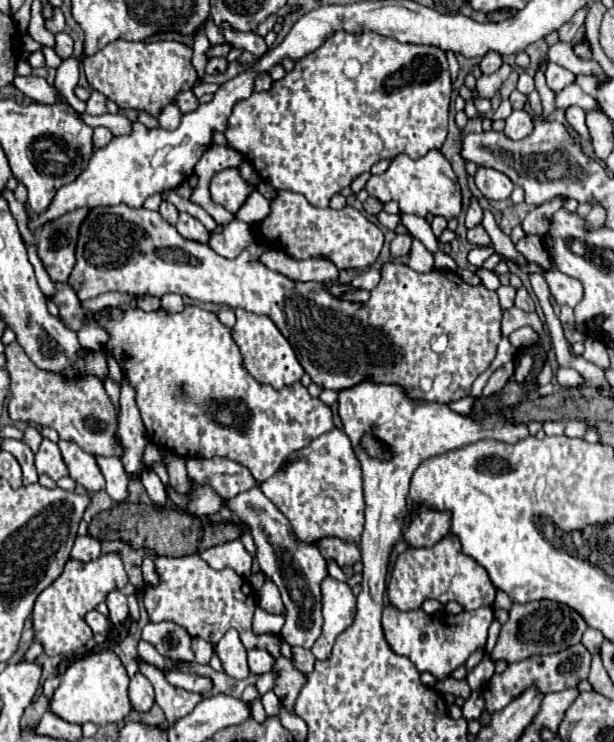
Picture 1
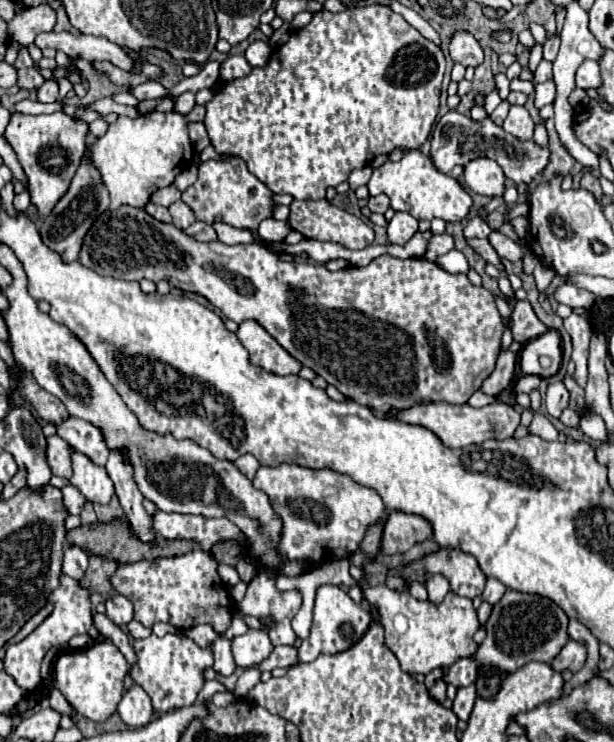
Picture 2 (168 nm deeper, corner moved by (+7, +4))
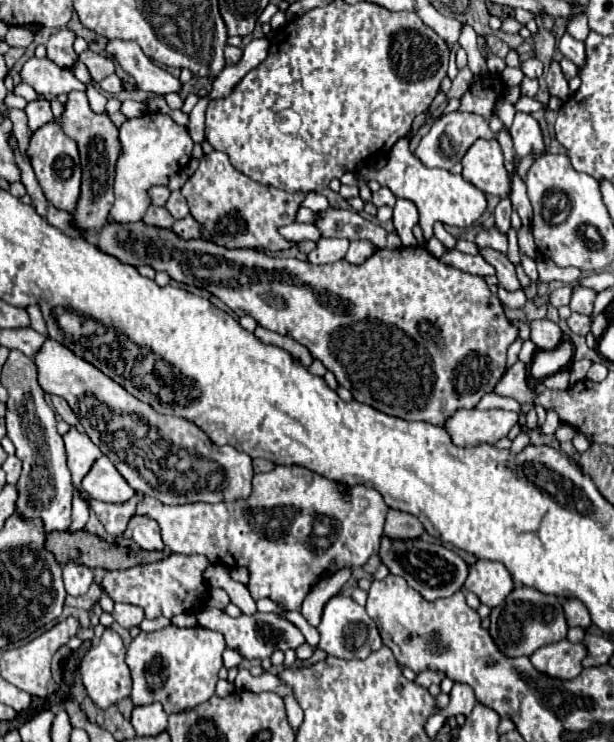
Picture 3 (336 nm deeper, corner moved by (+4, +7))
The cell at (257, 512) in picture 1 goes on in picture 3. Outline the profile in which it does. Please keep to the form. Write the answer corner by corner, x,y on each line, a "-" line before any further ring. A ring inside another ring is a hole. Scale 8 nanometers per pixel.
47,339
35,355
35,365
43,391
69,401
89,439
111,459
137,493
155,497
165,505
195,501
219,503
251,495
251,479
255,473
247,453
231,445
213,445
197,425
183,417
157,413
149,403
139,401
119,383
53,339

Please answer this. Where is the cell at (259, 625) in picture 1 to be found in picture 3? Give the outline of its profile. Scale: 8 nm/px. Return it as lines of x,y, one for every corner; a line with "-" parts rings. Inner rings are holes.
167,625
161,631
145,633
141,631
127,647
127,665
133,675
133,705
163,705
165,713
183,713
199,703
205,703
215,695
215,685
219,681
217,673
223,667
221,653
225,651
225,637
219,631
205,627
179,629

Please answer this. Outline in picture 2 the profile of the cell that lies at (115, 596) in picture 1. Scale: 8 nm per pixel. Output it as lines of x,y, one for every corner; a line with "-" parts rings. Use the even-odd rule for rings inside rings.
112,594
106,600
106,616
114,624
128,624
132,620
132,604
122,594

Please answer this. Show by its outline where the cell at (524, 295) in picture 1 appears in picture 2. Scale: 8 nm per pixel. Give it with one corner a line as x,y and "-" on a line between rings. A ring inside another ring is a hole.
518,300
512,310
512,336
516,342
526,344
542,336
548,328
536,318
528,300

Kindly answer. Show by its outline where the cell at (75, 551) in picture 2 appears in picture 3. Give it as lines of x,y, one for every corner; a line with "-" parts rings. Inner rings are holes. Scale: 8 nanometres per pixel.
67,563
63,567
63,585
67,595
71,597
85,595
91,583
93,583
93,571
89,567
75,565
75,563

